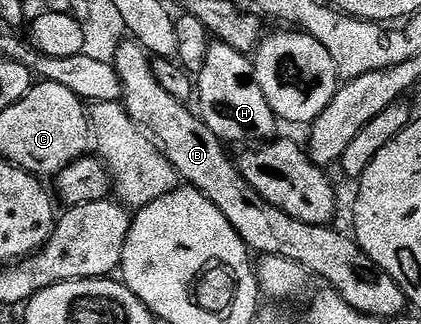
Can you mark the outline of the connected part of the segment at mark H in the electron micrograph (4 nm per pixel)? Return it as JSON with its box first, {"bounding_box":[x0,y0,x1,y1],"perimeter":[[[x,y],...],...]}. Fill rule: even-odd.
{"bounding_box":[195,40,279,146],"perimeter":[[[214,40],[210,44],[207,63],[203,63],[200,73],[196,74],[195,105],[202,123],[230,146],[265,143],[278,136],[279,119],[271,111],[267,95],[263,95],[263,87],[259,87],[252,60],[222,41]]]}

